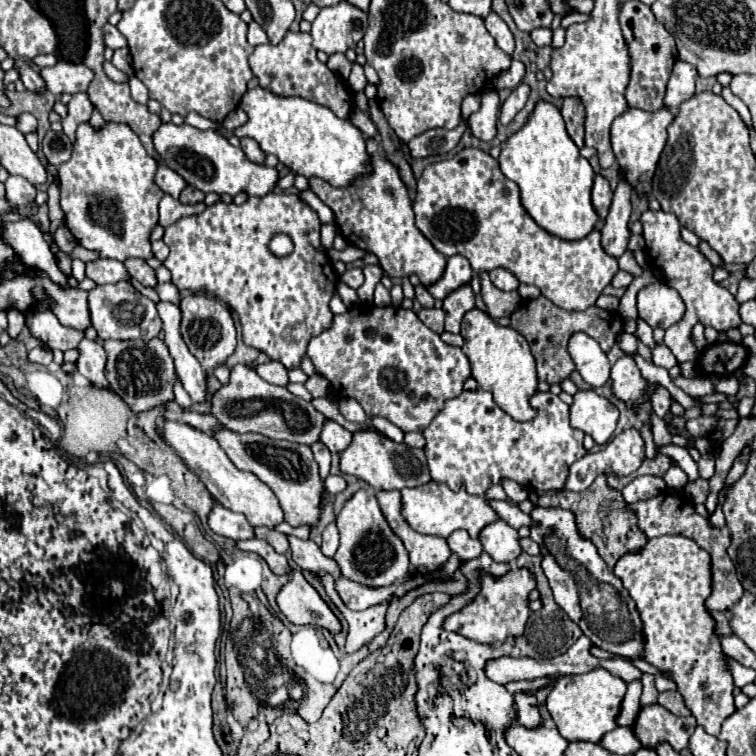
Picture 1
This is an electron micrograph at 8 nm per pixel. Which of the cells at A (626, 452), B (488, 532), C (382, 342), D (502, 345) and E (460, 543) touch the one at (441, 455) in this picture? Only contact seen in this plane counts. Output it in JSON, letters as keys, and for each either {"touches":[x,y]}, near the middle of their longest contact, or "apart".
{"A":{"touches":[569,468]},"B":"apart","C":{"touches":[441,408]},"D":{"touches":[508,413]},"E":"apart"}

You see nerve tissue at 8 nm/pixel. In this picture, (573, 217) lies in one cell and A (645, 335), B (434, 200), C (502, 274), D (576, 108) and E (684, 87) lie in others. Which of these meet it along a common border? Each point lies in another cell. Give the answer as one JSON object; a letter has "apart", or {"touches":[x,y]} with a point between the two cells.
{"A":"apart","B":{"touches":[531,216]},"C":"apart","D":{"touches":[566,130]},"E":"apart"}

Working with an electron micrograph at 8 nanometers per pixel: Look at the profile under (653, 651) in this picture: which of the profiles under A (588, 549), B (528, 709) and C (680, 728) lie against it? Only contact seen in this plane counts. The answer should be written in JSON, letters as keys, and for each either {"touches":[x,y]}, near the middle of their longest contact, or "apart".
{"A":{"touches":[634,608]},"B":"apart","C":{"touches":[695,718]}}

